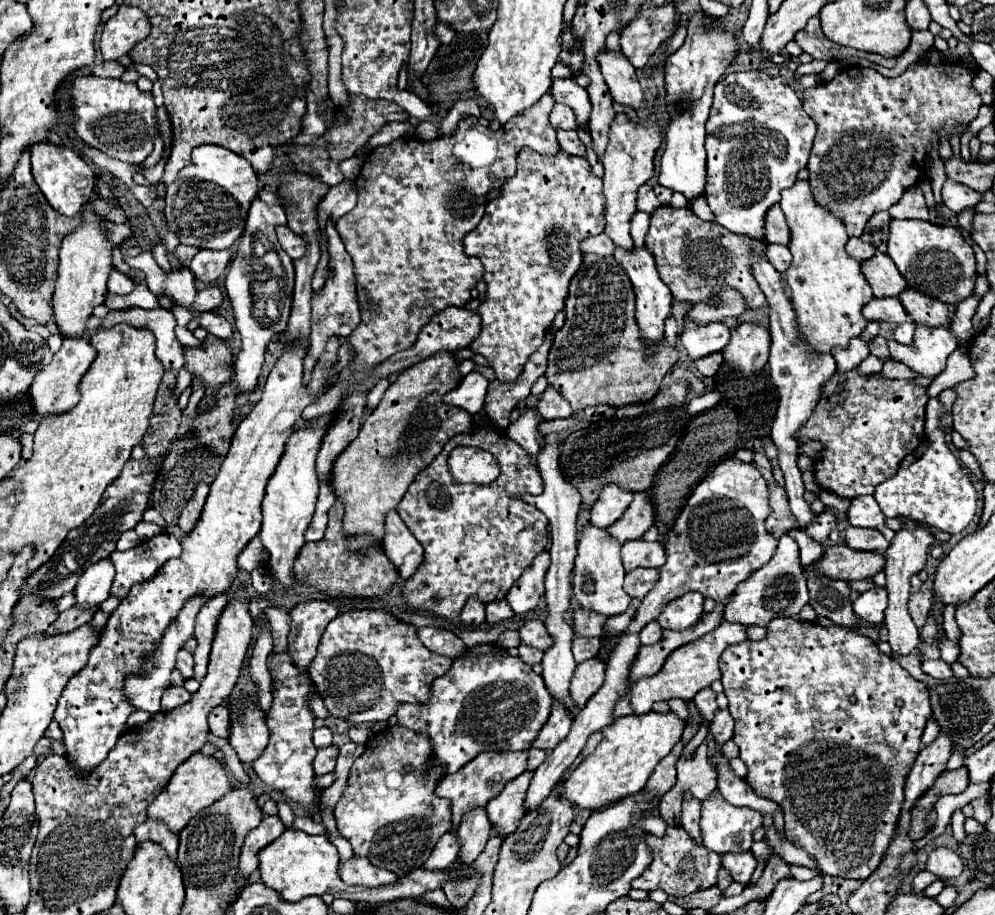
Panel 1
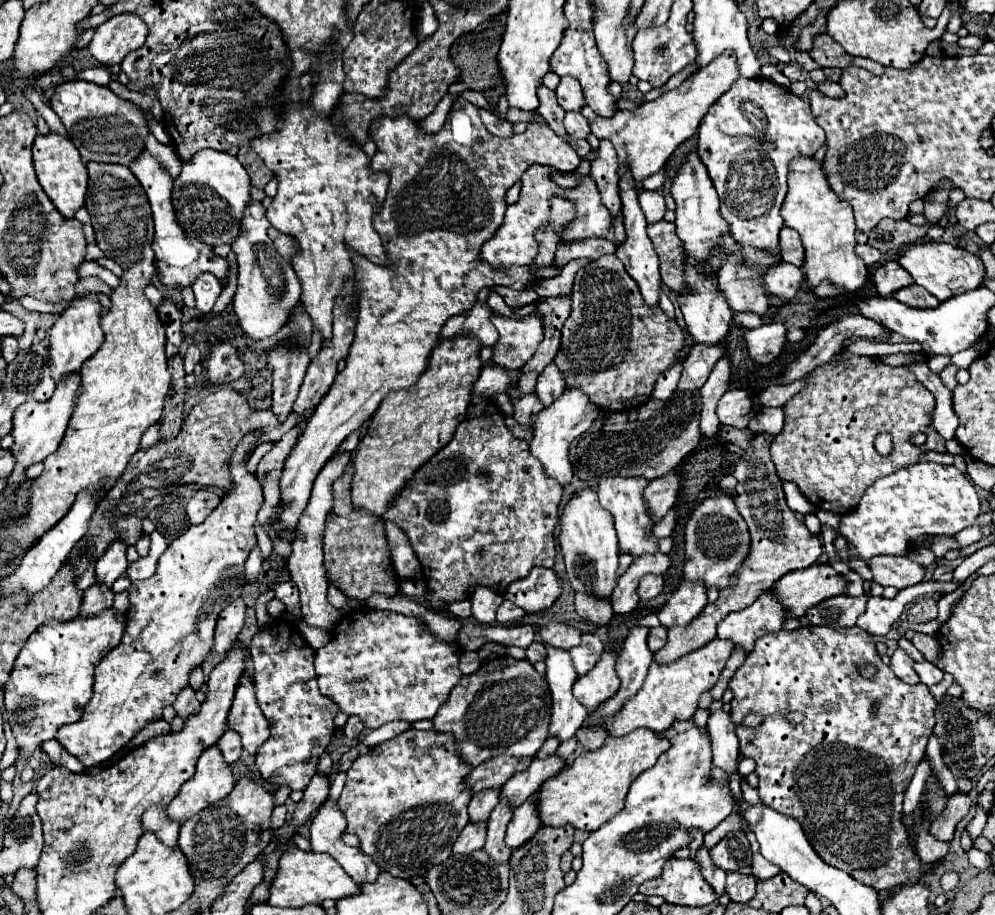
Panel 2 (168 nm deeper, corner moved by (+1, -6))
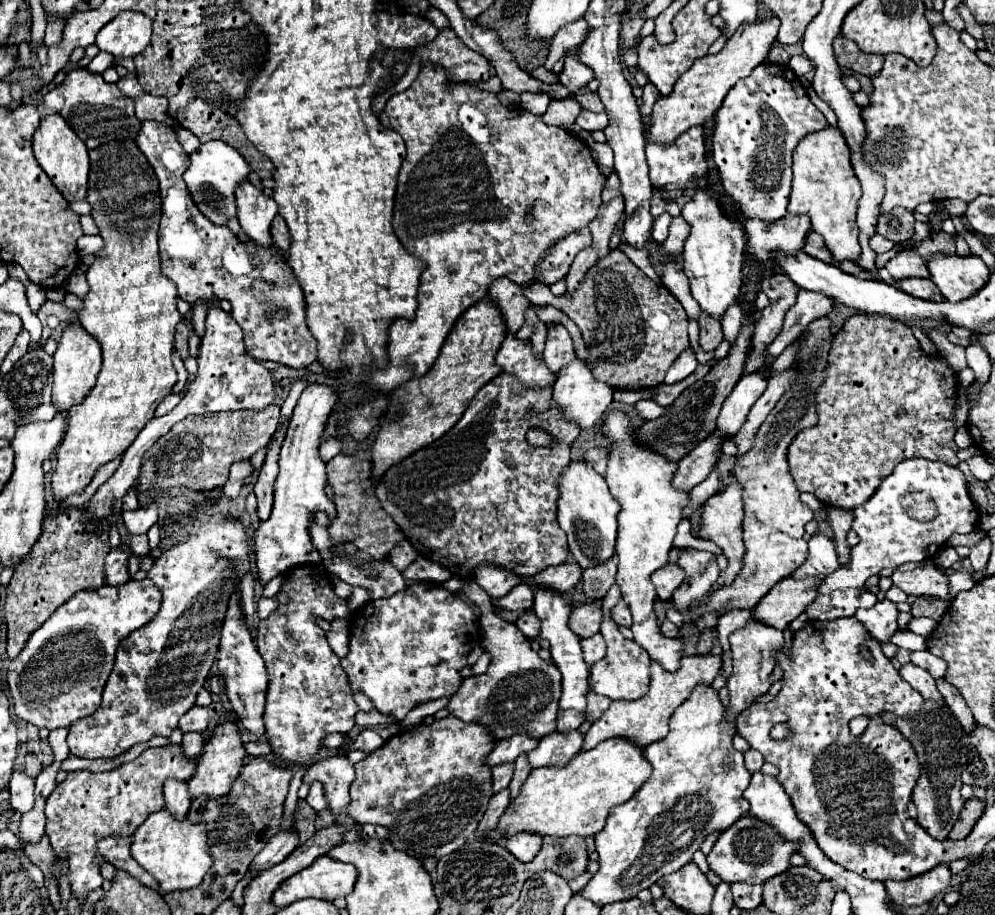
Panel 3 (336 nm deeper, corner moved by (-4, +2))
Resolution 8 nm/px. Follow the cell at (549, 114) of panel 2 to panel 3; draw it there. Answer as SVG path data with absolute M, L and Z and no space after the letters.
M578 18L578 22L572 22L570 26L564 26L552 38L550 54L548 54L548 60L546 60L544 68L552 70L552 64L556 64L568 52L568 48L576 48L578 42L582 42L582 38L586 38L586 22L584 22L584 18Z

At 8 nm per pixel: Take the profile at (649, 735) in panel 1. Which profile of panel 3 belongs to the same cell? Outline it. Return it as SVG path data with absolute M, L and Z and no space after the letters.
M610 738L600 742L588 752L578 752L566 766L544 766L534 768L520 794L510 802L494 830L486 830L490 842L508 840L520 832L532 832L540 836L596 836L608 818L608 812L628 802L638 786L646 782L650 766L632 742L624 738Z

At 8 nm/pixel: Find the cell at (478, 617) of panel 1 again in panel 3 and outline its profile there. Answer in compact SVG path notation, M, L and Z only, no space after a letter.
M478 566L474 570L474 582L492 598L502 598L506 592L510 592L514 586L522 584L522 578L518 574L506 574L506 570L498 570L498 566Z

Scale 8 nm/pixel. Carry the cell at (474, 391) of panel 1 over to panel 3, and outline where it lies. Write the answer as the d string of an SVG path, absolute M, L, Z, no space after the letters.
M508 334L498 356L496 364L504 368L504 372L514 374L526 386L552 386L556 374L538 358L530 346L530 340L516 340L514 334Z

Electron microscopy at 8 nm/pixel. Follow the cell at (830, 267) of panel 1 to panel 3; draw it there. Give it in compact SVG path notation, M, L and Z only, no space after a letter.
M828 126L826 130L802 138L802 142L798 142L794 150L792 172L794 182L788 210L810 216L814 232L818 232L826 240L826 246L832 252L834 260L848 258L856 262L856 258L860 256L856 206L862 196L862 188L852 170L850 150L842 132L838 128Z

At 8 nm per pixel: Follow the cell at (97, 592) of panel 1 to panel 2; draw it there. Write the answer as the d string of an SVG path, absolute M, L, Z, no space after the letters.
M113 542L113 546L109 546L109 550L97 560L95 584L113 586L113 582L125 572L125 566L129 564L127 556L125 556L125 548L127 548L127 544Z

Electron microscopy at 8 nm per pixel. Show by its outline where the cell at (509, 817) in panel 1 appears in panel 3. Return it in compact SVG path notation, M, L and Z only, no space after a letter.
M574 730L574 732L552 732L546 738L538 742L538 746L528 754L528 760L534 768L540 766L566 766L576 752L582 748L584 736Z

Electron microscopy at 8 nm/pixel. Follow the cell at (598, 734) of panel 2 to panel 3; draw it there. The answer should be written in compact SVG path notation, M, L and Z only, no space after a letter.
M588 690L588 708L586 708L586 720L596 722L604 710L610 706L610 700L606 696L598 696L592 690Z

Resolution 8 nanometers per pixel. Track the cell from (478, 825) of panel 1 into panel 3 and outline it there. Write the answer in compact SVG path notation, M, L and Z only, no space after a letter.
M512 764L492 768L492 784L494 784L494 792L500 792L502 788L508 788L512 776L514 776L514 766L512 766Z

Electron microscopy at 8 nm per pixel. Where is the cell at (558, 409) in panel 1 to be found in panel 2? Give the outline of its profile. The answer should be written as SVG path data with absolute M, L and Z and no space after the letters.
M549 364L541 374L539 374L539 380L537 380L537 396L539 400L543 402L543 406L549 406L551 402L555 402L561 392L565 390L565 382L563 382L563 374L559 372L559 368L555 364Z

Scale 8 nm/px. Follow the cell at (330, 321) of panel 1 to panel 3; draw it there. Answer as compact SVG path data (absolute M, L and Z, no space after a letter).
M324 384L308 386L294 410L294 416L288 424L286 438L280 450L280 474L274 484L274 508L266 522L262 522L254 532L254 554L258 566L260 584L268 584L272 578L298 564L318 564L320 554L312 546L308 536L310 514L322 510L334 520L334 504L324 492L326 486L326 464L318 456L320 434L324 432L326 420L336 404L336 392Z

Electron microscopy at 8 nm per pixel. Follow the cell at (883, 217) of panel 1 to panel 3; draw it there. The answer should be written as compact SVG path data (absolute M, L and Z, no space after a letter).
M894 208L892 212L880 214L878 218L878 234L892 242L904 242L914 236L914 212Z

